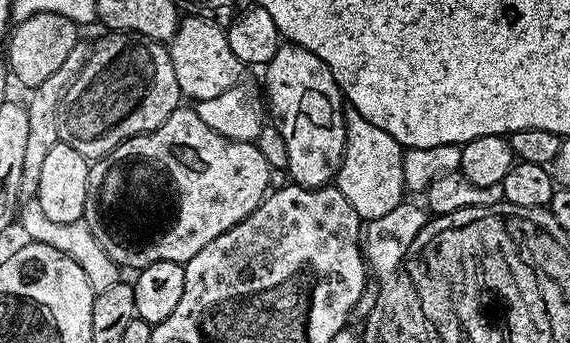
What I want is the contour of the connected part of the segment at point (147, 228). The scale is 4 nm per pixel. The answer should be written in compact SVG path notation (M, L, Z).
M181 106L172 111L170 118L166 118L166 122L162 122L162 126L158 126L152 132L122 142L115 150L99 157L89 167L84 220L93 230L112 227L112 232L103 232L100 229L96 232L96 237L102 246L102 250L106 250L106 254L110 254L112 261L121 269L133 268L133 270L139 270L163 260L175 264L184 264L190 258L194 258L194 254L198 254L198 250L202 250L202 246L206 246L206 242L214 242L214 238L218 238L218 234L230 230L238 222L245 220L264 201L264 197L270 191L268 175L270 175L270 169L266 158L262 158L262 150L258 150L255 143L226 138L222 134L210 130L210 126L206 126L206 122L202 122L202 118L198 118L195 107Z

